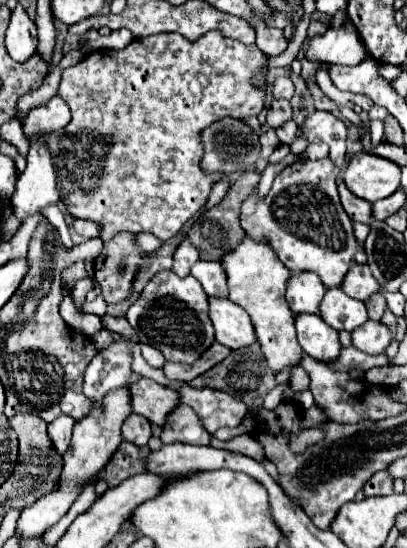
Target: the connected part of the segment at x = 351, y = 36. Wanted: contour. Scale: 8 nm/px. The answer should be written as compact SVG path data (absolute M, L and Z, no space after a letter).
M340 26L328 28L326 34L316 34L308 38L308 46L304 52L310 62L330 62L330 64L358 64L368 58L364 46L360 44L360 36L354 28Z

